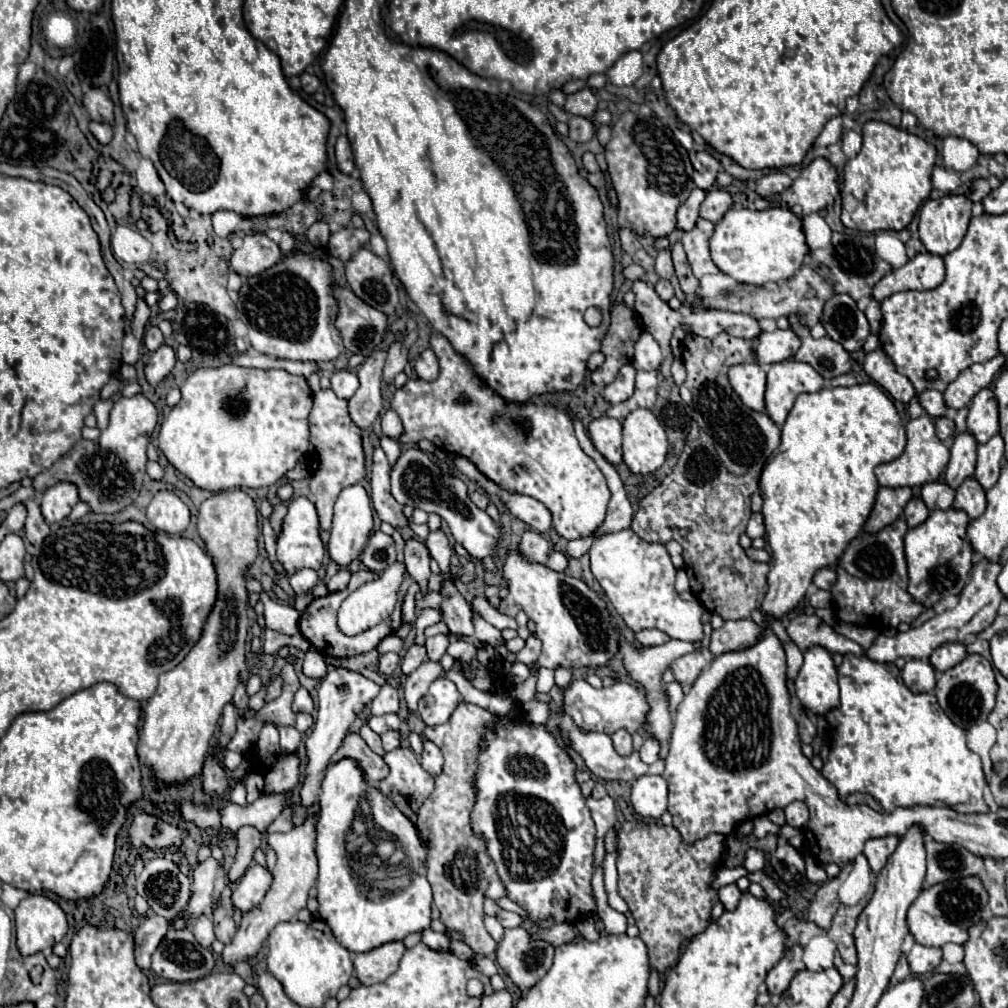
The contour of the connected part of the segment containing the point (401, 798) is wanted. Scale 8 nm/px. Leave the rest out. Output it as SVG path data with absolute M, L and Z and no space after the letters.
M399 746L383 758L391 772L377 784L377 788L389 796L411 822L415 822L419 806L433 792L433 776L423 770L419 756L411 748Z

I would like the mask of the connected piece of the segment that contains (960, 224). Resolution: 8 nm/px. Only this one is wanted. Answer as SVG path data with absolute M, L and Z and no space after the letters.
M943 196L939 200L927 200L919 212L919 238L923 242L923 246L927 248L927 252L935 254L935 256L945 256L951 250L955 250L961 240L963 234L967 232L969 220L971 220L971 200L965 196Z

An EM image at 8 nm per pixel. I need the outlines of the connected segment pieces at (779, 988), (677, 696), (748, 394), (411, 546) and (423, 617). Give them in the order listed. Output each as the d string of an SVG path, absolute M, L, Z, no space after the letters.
M793 946L791 950L787 950L783 954L783 958L769 970L767 974L767 988L771 994L783 994L789 986L789 982L793 980L795 972L799 972L801 968L805 968L803 964L803 948L801 946Z
M673 680L673 682L667 686L667 694L669 694L669 702L671 702L669 710L671 710L671 712L675 712L675 708L677 708L677 706L679 706L679 702L683 700L685 692L683 692L681 684L679 684L677 680Z
M745 362L739 366L731 366L729 382L741 402L757 412L765 410L765 370L755 362Z
M407 540L407 544L405 544L405 566L407 566L407 572L411 574L411 578L421 586L423 596L429 594L429 588L427 588L427 582L431 578L429 560L431 558L429 558L429 552L427 552L423 542Z
M425 608L425 610L421 610L419 616L417 616L417 620L415 620L415 643L424 645L426 640L424 635L425 628L437 624L439 620L441 620L441 612L439 612L439 610L433 610L433 608Z

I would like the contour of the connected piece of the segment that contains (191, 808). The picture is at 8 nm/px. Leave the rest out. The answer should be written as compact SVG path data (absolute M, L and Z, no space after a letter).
M185 800L183 806L181 806L181 814L183 814L183 818L185 818L187 822L195 824L195 826L197 826L199 830L203 830L203 832L219 832L219 830L221 830L221 824L219 824L221 814L219 814L219 810L215 810L215 808L205 810L205 808L193 804L191 800Z

